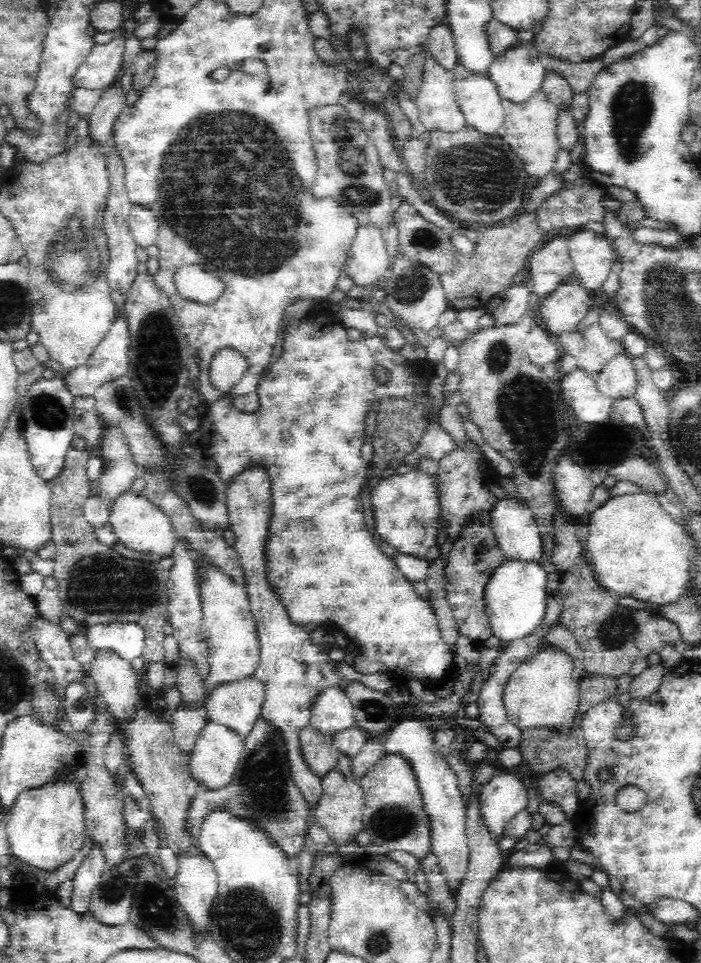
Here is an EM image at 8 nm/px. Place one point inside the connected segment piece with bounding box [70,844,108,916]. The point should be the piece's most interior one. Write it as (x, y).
(93, 869)

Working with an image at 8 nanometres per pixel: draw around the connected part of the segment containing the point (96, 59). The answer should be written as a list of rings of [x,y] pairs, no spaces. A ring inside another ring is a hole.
[[[116,30],[114,38],[108,44],[94,44],[88,58],[80,64],[74,74],[74,88],[88,90],[106,90],[118,76],[124,72],[126,56],[126,38]]]

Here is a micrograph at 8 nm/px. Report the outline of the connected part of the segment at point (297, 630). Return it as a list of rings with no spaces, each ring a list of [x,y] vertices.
[[[252,470],[238,476],[234,484],[228,486],[228,512],[230,512],[230,530],[236,536],[234,550],[240,558],[242,574],[244,574],[244,588],[250,598],[252,614],[258,624],[262,660],[254,674],[254,680],[262,684],[266,690],[266,702],[262,710],[262,722],[268,728],[274,728],[282,738],[282,748],[286,750],[286,760],[290,768],[290,776],[296,786],[302,790],[306,800],[316,806],[322,798],[324,786],[322,778],[316,776],[302,754],[300,734],[310,726],[310,716],[314,712],[314,704],[328,688],[338,688],[346,692],[350,688],[350,680],[344,680],[336,672],[336,662],[328,658],[330,648],[322,640],[314,642],[312,634],[304,630],[304,626],[294,624],[290,620],[286,604],[280,600],[278,592],[270,584],[270,560],[268,560],[268,544],[270,544],[270,518],[272,518],[272,500],[270,500],[270,482],[264,470]]]

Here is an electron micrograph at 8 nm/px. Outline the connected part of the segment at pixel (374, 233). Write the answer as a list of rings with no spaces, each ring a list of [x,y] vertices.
[[[372,224],[358,226],[354,244],[346,254],[344,274],[350,274],[358,286],[368,290],[382,282],[382,276],[388,272],[390,264],[386,232]]]

